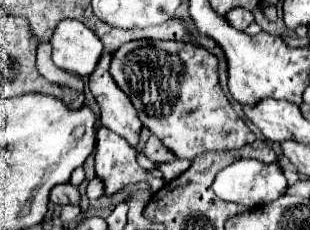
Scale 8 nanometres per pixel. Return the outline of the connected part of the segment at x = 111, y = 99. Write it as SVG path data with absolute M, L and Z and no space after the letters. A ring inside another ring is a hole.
M110 53L102 55L96 71L90 75L90 91L100 105L102 125L124 137L136 149L142 123L136 109L132 107L132 101L116 87L116 83L112 83L112 75L108 73L110 59Z

